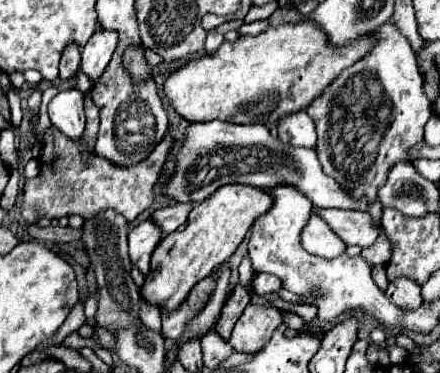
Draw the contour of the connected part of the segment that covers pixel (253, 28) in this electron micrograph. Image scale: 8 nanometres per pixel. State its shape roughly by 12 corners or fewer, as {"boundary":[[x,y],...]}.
{"boundary":[[270,21],[244,23],[240,35],[260,35],[270,27]]}

